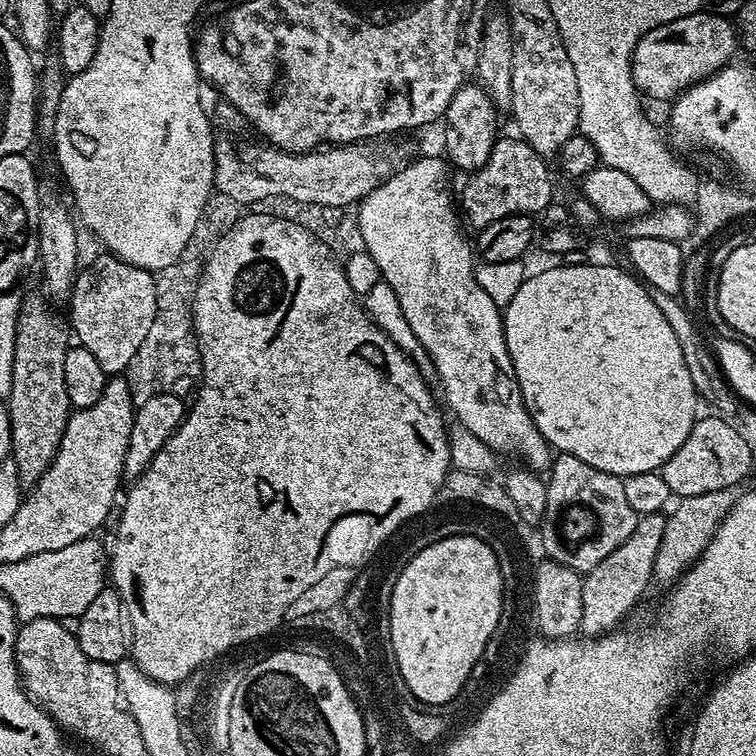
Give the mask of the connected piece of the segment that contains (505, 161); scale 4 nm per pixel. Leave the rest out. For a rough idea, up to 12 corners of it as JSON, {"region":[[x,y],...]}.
{"region":[[497,139],[467,177],[473,229],[553,203],[549,161]]}

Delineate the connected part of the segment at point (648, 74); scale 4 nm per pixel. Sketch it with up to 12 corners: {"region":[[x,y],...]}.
{"region":[[698,11],[634,46],[637,92],[671,102],[738,49],[727,16]]}

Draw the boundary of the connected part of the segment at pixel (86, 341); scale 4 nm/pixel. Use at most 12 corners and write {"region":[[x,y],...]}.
{"region":[[103,254],[72,283],[70,328],[124,374],[156,317],[156,276]]}

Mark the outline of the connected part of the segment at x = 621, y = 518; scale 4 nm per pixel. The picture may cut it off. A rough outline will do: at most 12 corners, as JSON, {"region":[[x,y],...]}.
{"region":[[562,452],[538,532],[547,559],[586,574],[638,517],[621,477]]}

